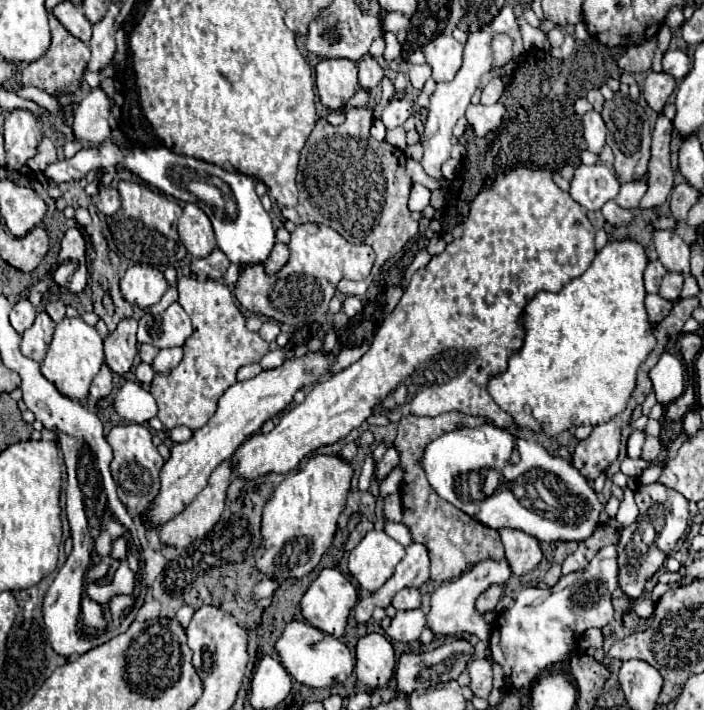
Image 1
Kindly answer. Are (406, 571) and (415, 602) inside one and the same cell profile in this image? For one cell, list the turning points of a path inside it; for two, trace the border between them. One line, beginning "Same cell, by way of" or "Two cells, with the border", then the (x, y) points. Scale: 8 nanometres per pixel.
Two cells, with the border (391, 605), (391, 600), (393, 599), (393, 596), (395, 596), (395, 594), (399, 592), (399, 590), (405, 588), (420, 588)

